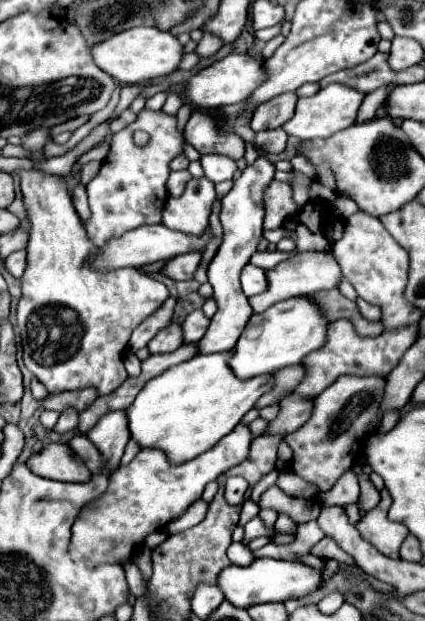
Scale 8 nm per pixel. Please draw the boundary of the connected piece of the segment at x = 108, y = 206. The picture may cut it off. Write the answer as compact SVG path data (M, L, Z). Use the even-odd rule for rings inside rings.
M153 109L139 111L131 125L111 137L111 147L99 175L87 185L91 217L83 223L83 227L95 245L103 245L107 237L119 237L119 233L141 225L161 223L161 211L169 197L165 187L171 173L169 163L183 153L183 145L185 139L177 129L177 117ZM139 129L151 135L151 141L145 147L137 147L133 143L133 133Z

